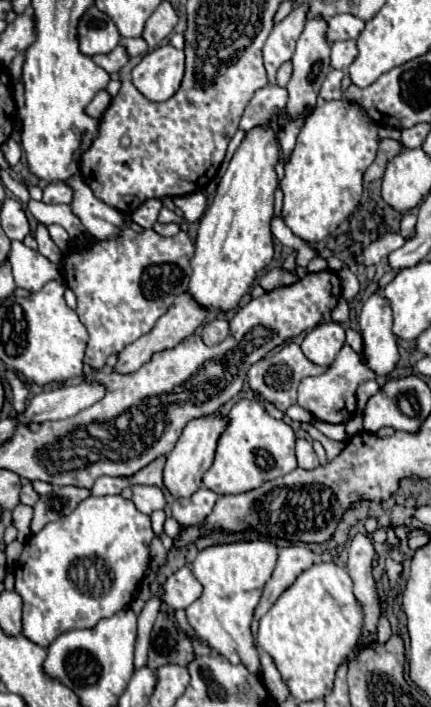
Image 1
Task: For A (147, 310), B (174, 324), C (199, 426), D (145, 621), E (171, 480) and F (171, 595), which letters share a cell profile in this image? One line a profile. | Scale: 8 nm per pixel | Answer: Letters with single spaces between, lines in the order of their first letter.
A
B
C E
D
F

